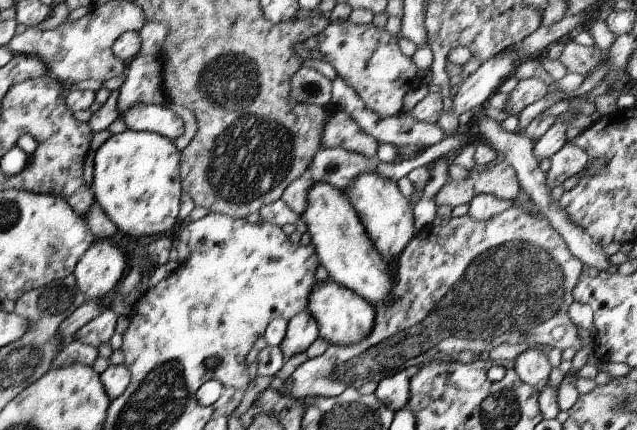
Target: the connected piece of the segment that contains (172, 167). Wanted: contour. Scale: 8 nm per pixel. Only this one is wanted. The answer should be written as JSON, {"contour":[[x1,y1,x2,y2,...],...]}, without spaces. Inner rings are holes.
{"contour":[[125,130,99,146,93,160,95,204,109,216,111,228,143,242,165,236,179,216,181,204,181,152,165,136]]}

